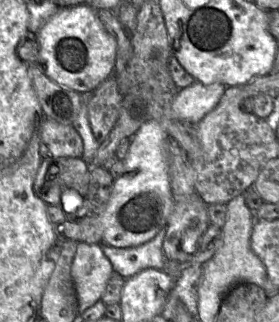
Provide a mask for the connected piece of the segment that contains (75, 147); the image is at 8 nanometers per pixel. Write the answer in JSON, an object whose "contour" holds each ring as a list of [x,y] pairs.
{"contour":[[[43,117],[39,125],[42,160],[62,157],[83,157],[83,141],[72,124]]]}

